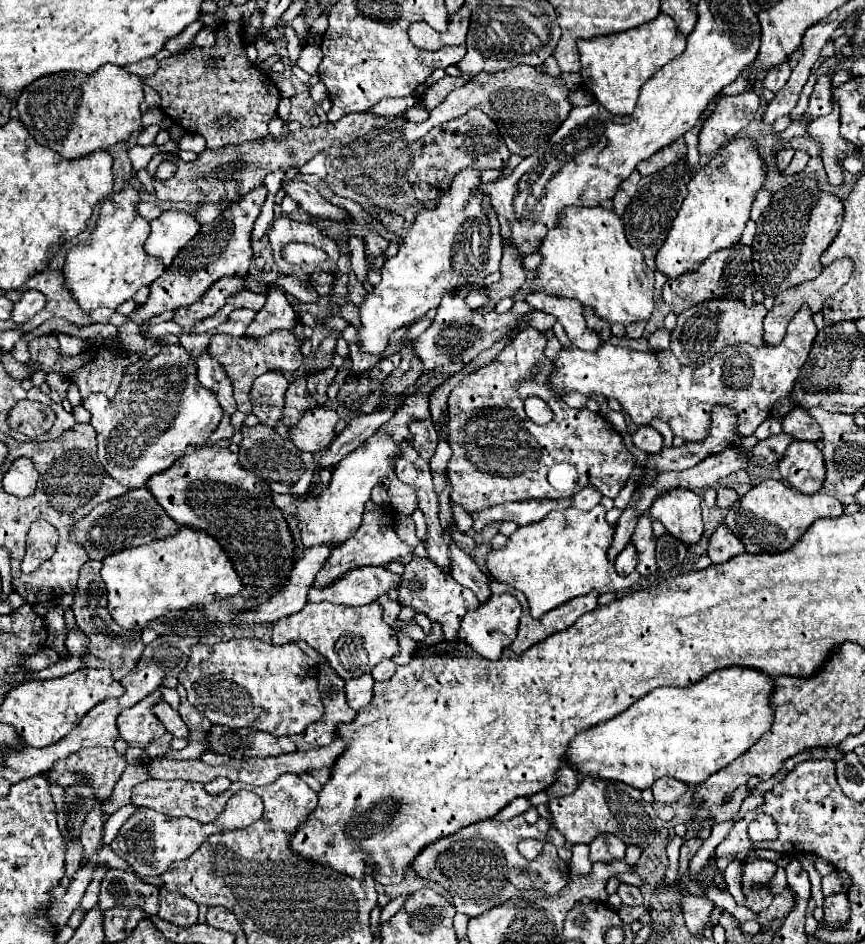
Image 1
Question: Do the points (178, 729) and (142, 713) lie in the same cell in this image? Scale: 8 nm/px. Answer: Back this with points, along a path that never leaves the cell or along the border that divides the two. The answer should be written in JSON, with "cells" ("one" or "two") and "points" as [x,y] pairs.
{"cells":"two","points":[[161,698],[157,700],[157,703],[153,704],[152,711],[162,722],[167,732]]}

